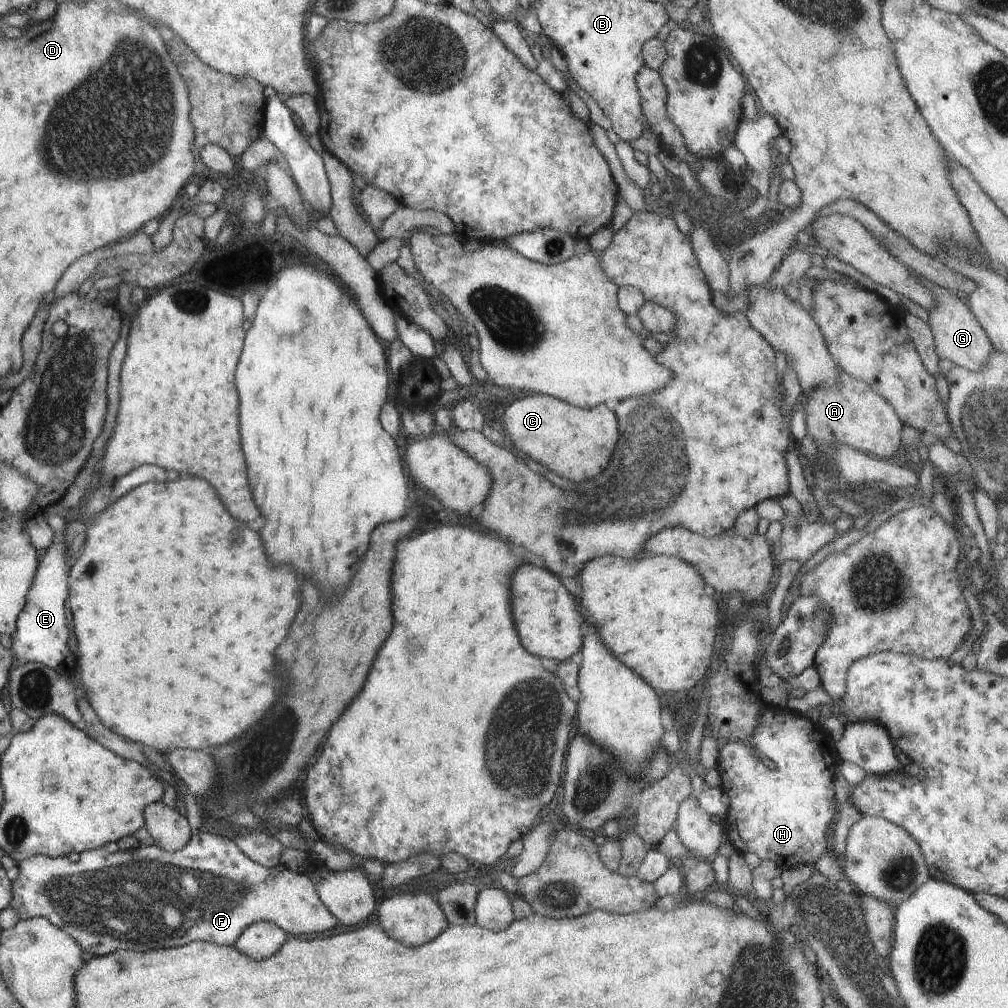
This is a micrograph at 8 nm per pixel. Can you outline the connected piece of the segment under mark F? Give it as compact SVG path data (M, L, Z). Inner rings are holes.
M203 830L192 833L188 844L177 851L167 851L153 843L115 853L100 847L79 855L78 864L72 864L68 857L53 859L40 853L17 862L18 876L11 881L13 897L9 906L18 912L22 921L47 918L74 938L83 952L95 957L120 949L144 952L181 947L196 941L232 947L242 931L258 921L273 922L294 936L320 934L338 924L306 875L292 872L281 863L274 868L264 868L248 858L233 840ZM160 916L164 922L164 936L168 938L158 938Z

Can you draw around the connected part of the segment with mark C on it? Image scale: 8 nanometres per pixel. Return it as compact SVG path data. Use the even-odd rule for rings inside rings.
M540 393L523 397L511 403L505 408L503 419L505 428L503 433L511 439L517 451L528 454L530 458L540 462L537 465L546 466L552 472L556 472L558 476L571 480L578 485L597 477L608 466L610 456L612 456L612 452L616 448L616 442L620 438L618 420L616 420L614 412L610 412L604 404L583 409L563 400L558 400L553 396Z

